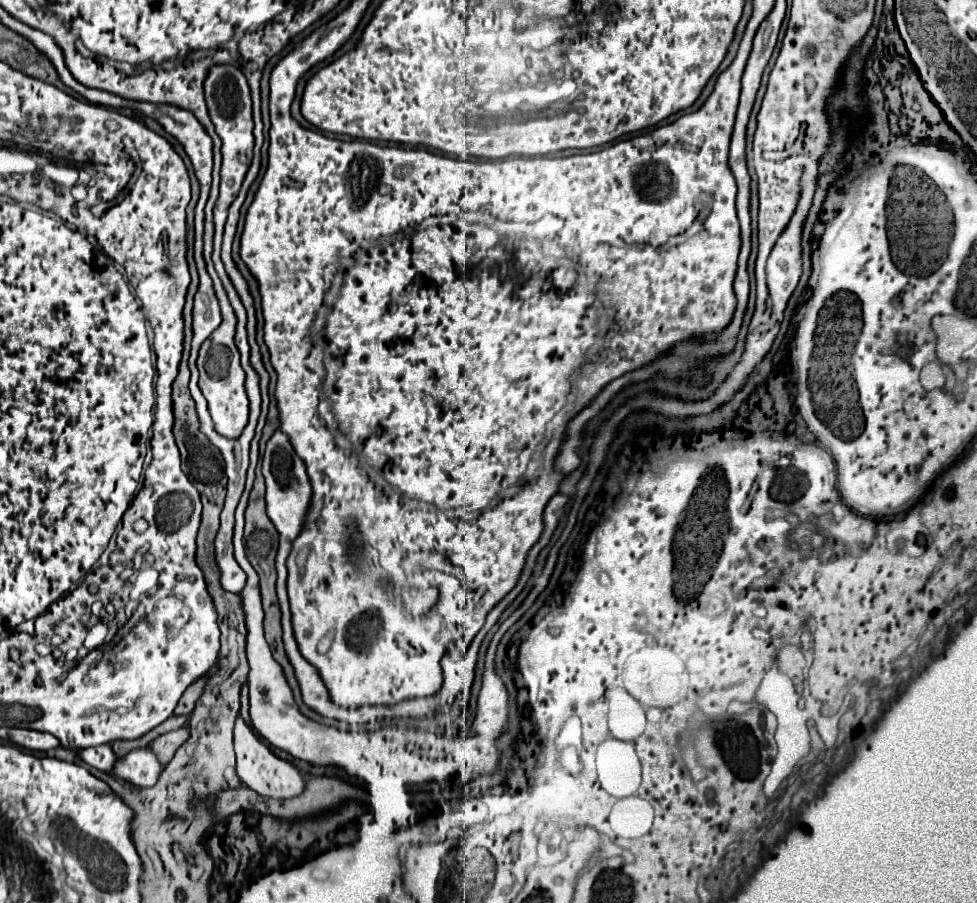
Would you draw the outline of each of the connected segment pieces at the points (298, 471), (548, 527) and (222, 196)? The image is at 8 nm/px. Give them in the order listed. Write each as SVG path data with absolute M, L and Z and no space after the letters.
M279 430L267 442L267 450L263 454L263 476L267 484L267 494L265 494L267 516L271 518L275 530L279 532L279 550L275 558L275 568L277 568L277 598L279 598L279 606L283 608L283 560L287 560L293 540L299 536L307 520L307 512L311 504L311 484L303 460L293 452L287 436Z
M554 495L547 503L543 513L543 534L538 542L529 551L527 556L527 564L525 564L525 570L523 570L521 580L519 580L519 584L517 584L521 590L523 590L523 588L525 588L525 584L529 582L529 578L531 578L531 574L533 574L533 568L535 568L535 562L537 562L537 556L539 556L539 552L541 552L541 550L543 550L543 548L545 548L551 540L559 520L564 513L564 508L570 499L571 498L568 496Z
M217 64L211 66L207 72L207 78L203 82L205 88L205 102L211 114L211 122L215 124L215 130L219 138L223 140L223 166L221 166L221 186L219 186L219 200L213 208L213 220L215 220L215 238L213 238L213 262L217 262L217 246L221 246L223 226L227 220L227 210L231 202L235 200L241 182L249 170L251 158L253 158L253 118L251 118L251 94L247 78L239 68L233 68L231 64Z

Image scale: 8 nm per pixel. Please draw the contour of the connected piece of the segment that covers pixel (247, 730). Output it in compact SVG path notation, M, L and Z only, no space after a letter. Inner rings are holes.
M241 716L235 718L235 728L233 728L233 742L235 742L235 758L237 758L237 776L241 778L241 782L251 788L253 792L257 792L259 796L265 798L277 798L277 800L287 800L287 798L295 798L305 790L305 780L303 774L289 764L287 760L277 758L251 730L251 726L245 724L245 720Z

